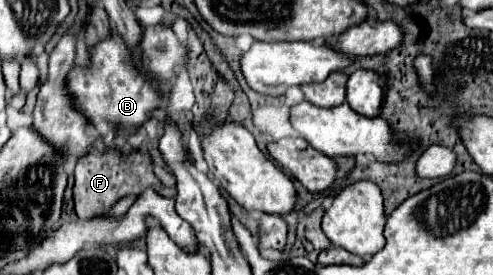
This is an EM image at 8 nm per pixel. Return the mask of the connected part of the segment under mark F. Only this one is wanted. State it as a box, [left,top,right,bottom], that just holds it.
[74,150,176,220]

